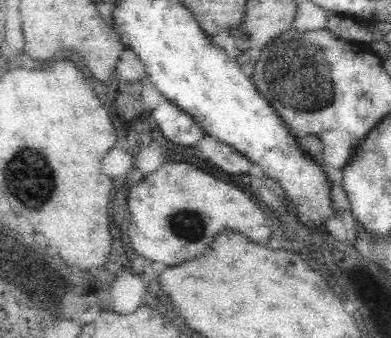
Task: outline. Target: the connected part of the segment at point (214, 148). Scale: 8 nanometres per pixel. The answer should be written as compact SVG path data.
M205 134L198 142L200 153L209 159L216 167L228 173L248 173L254 165L234 147L221 142L210 134Z

